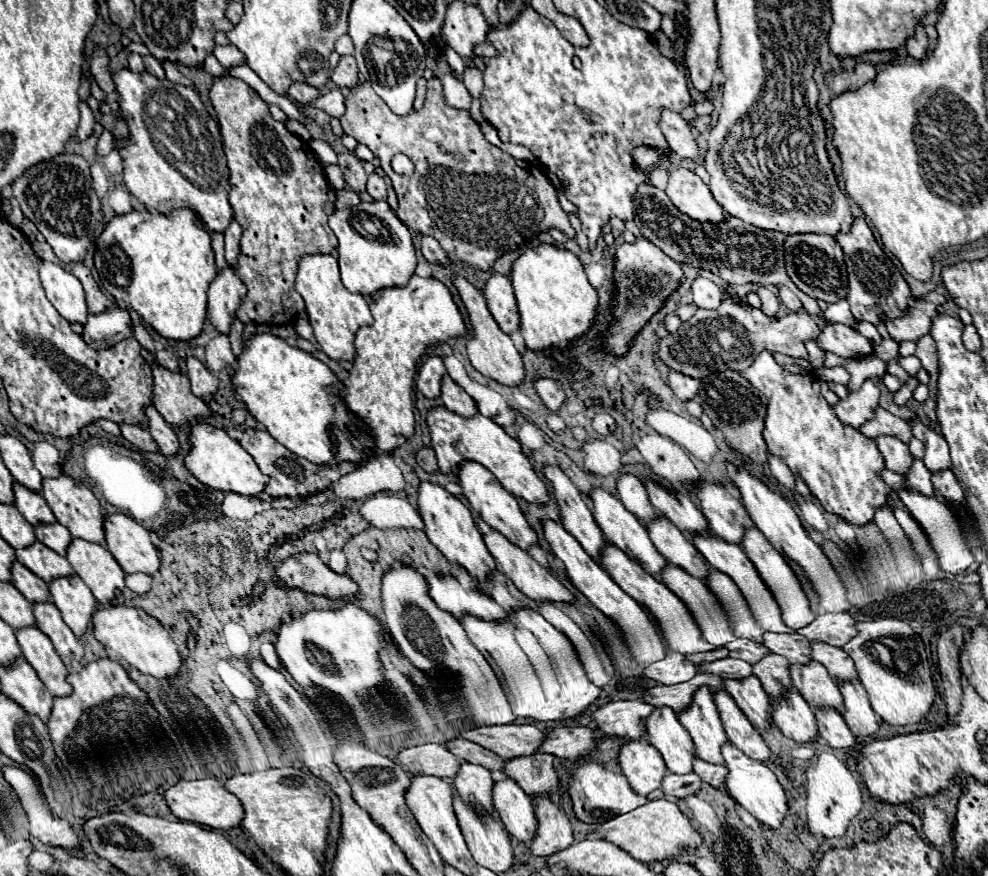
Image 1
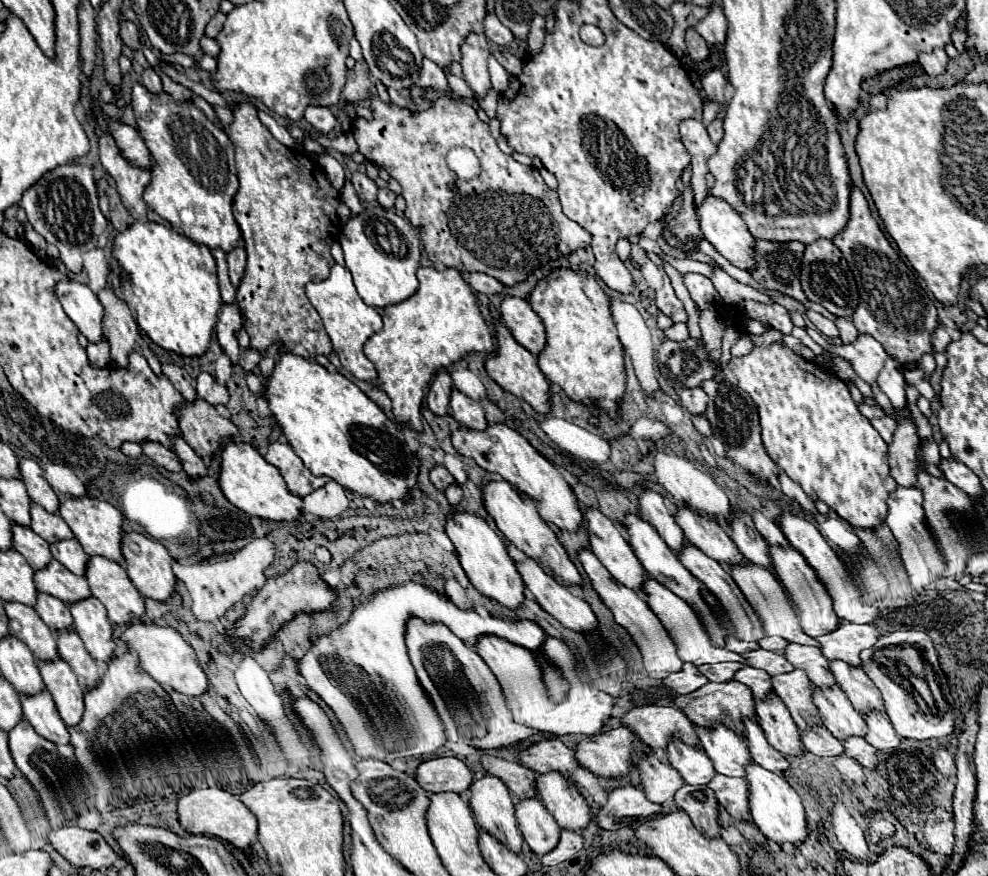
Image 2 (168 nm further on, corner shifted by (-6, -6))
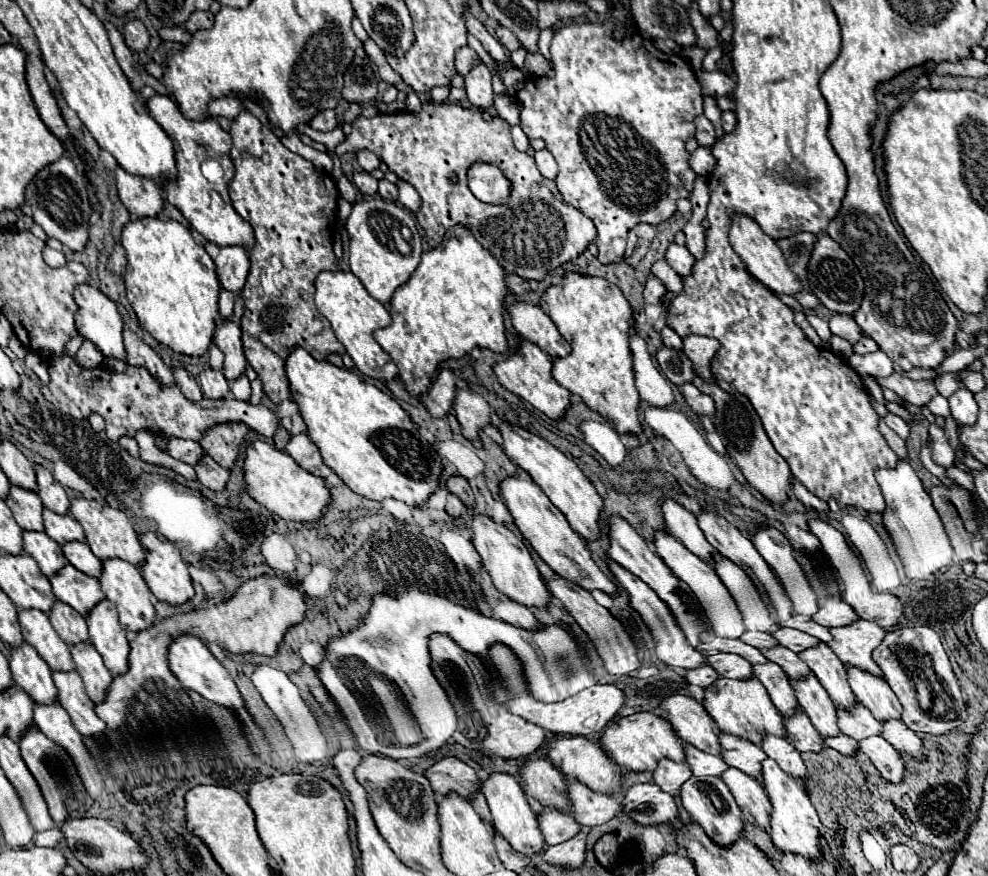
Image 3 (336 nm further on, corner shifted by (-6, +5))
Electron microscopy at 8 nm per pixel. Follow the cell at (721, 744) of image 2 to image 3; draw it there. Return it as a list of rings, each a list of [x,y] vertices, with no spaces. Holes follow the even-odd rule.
[[[728,733],[720,735],[720,745],[722,745],[722,759],[730,767],[736,767],[756,779],[762,775],[762,761],[766,759],[766,753],[758,745]]]

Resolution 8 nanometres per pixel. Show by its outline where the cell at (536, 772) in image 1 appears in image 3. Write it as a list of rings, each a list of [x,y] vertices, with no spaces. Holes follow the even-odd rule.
[[[580,781],[568,785],[568,797],[572,801],[572,815],[584,827],[604,825],[624,811],[622,803],[610,795],[596,793]]]

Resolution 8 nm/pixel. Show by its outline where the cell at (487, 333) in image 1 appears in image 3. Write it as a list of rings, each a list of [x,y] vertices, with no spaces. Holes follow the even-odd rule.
[[[522,341],[518,351],[510,355],[506,361],[500,361],[494,365],[494,373],[498,381],[512,391],[514,395],[520,395],[528,403],[532,403],[538,411],[546,413],[550,419],[564,419],[566,411],[570,407],[570,391],[560,387],[552,377],[552,359],[534,343]]]

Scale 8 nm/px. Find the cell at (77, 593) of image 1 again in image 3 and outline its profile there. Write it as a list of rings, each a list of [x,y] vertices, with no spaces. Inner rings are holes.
[[[100,601],[86,617],[90,629],[90,643],[102,655],[104,665],[114,675],[124,675],[128,671],[130,643],[126,631],[118,621],[118,611],[110,601]]]

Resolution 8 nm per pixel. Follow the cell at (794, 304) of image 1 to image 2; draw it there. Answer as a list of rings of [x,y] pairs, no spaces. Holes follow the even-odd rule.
[[[806,310],[806,316],[814,322],[814,326],[824,334],[824,336],[828,336],[828,338],[836,338],[838,336],[838,330],[836,330],[836,326],[834,326],[834,322],[830,322],[830,320],[826,320],[824,316],[820,316],[820,314],[816,314],[814,310]]]

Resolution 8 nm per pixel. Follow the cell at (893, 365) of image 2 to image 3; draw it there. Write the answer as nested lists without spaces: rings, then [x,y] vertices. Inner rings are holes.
[[[884,351],[866,353],[866,355],[852,353],[852,355],[848,357],[848,363],[850,363],[860,375],[888,377],[888,375],[894,373],[894,369],[892,369],[892,359],[890,359]]]

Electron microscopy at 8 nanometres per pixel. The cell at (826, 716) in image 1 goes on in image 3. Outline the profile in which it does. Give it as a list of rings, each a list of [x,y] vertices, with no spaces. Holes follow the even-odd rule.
[[[868,737],[860,741],[860,751],[870,757],[870,761],[876,765],[880,775],[898,785],[904,777],[904,761],[902,755],[884,739],[884,737]]]

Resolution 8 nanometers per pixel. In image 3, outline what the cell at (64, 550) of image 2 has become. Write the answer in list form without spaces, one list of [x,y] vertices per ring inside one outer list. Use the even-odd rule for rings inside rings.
[[[72,541],[72,543],[66,543],[62,547],[66,559],[70,561],[70,565],[74,565],[78,571],[90,575],[90,577],[96,577],[102,573],[102,561],[90,551],[90,547],[86,543],[78,543],[78,541]]]

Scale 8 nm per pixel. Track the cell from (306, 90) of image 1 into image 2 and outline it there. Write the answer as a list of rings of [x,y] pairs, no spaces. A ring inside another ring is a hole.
[[[308,106],[304,118],[306,118],[320,134],[328,134],[328,132],[334,128],[334,124],[336,124],[334,114],[332,114],[328,108],[324,108],[324,106]]]

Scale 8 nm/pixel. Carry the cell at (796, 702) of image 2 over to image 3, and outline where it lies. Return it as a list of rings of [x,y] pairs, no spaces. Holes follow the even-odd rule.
[[[808,675],[800,681],[792,681],[792,685],[802,711],[810,717],[818,733],[822,737],[840,735],[836,705],[832,703],[830,695],[826,695],[826,689],[820,685],[820,681],[814,675]]]

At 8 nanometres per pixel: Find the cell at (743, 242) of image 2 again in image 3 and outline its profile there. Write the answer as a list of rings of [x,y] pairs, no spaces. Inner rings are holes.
[[[734,217],[732,219],[732,229],[730,229],[730,245],[732,249],[742,257],[742,261],[748,265],[748,271],[762,281],[766,287],[770,287],[776,293],[784,293],[784,295],[796,295],[804,289],[802,281],[790,271],[786,257],[782,255],[782,249],[776,245],[774,239],[770,239],[756,221],[748,219],[748,217]]]

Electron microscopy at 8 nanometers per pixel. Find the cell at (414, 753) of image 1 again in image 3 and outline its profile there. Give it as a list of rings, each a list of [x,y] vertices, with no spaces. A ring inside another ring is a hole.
[[[456,757],[440,759],[426,771],[426,779],[430,781],[438,797],[444,797],[454,791],[460,797],[470,799],[476,791],[480,791],[480,779],[476,771],[466,763],[458,761]]]

